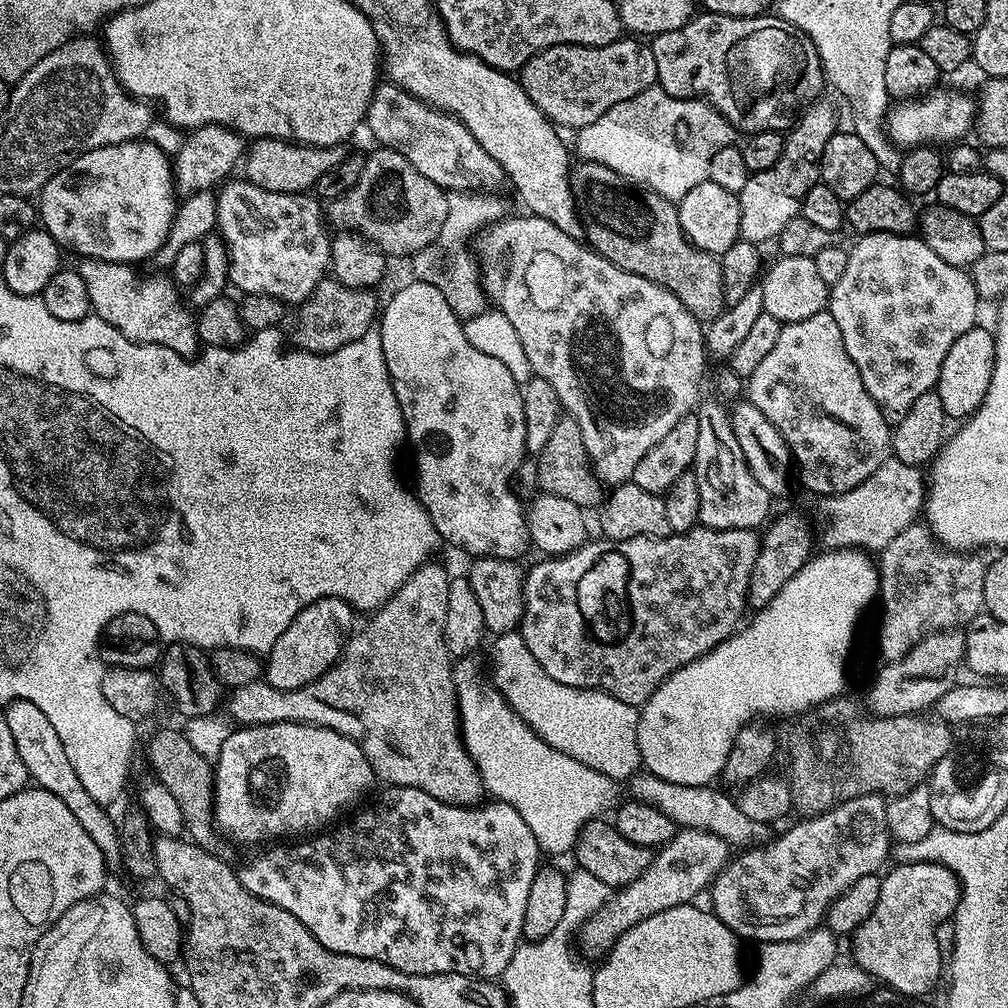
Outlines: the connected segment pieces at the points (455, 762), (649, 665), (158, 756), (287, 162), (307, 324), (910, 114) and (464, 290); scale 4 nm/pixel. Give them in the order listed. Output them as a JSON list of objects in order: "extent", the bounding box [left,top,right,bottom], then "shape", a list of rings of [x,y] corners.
[{"extent":[226,562,486,808],"shape":[[[429,562],[423,564],[418,570],[414,570],[410,574],[410,578],[406,578],[406,582],[402,587],[399,588],[393,596],[387,597],[387,599],[383,601],[385,604],[373,614],[372,621],[370,621],[360,633],[357,631],[355,634],[347,637],[344,651],[340,653],[340,659],[337,660],[334,667],[330,670],[326,670],[326,674],[322,674],[322,678],[318,678],[313,684],[308,684],[305,688],[299,688],[298,690],[278,690],[274,686],[270,686],[268,681],[263,678],[250,682],[250,686],[233,688],[226,700],[226,708],[228,706],[229,712],[227,712],[227,715],[240,726],[294,722],[295,724],[313,724],[314,726],[329,728],[338,734],[342,734],[346,738],[350,738],[359,746],[362,750],[362,754],[366,754],[366,758],[372,767],[373,777],[375,777],[377,781],[385,780],[383,782],[385,785],[394,788],[422,790],[426,794],[430,794],[430,798],[438,798],[438,802],[446,802],[454,806],[471,808],[479,805],[486,796],[484,783],[480,781],[480,773],[476,771],[476,763],[472,761],[472,755],[466,750],[466,746],[460,734],[460,702],[456,694],[456,687],[452,681],[454,657],[448,650],[448,643],[444,640],[446,602],[450,598],[450,590],[448,589],[450,573],[448,573],[442,565],[436,563],[437,562]]]},{"extent":[518,526,760,706],"shape":[[[697,526],[688,532],[677,532],[659,538],[639,536],[629,540],[599,539],[586,542],[581,548],[575,548],[573,552],[568,552],[564,556],[540,558],[532,569],[530,567],[527,569],[524,577],[524,613],[518,631],[526,646],[530,646],[530,654],[538,658],[538,666],[542,666],[542,670],[546,670],[546,674],[550,674],[554,682],[562,682],[566,686],[575,688],[593,688],[627,704],[642,706],[652,697],[654,690],[658,690],[658,686],[667,676],[673,676],[682,666],[712,652],[714,646],[721,644],[726,637],[741,627],[745,619],[744,608],[749,607],[750,574],[754,572],[754,562],[758,562],[760,536],[750,528],[718,530]]]},{"extent":[148,728,218,849],"shape":[[[164,728],[148,744],[148,764],[152,767],[151,775],[178,802],[187,839],[200,848],[215,849],[218,829],[214,819],[214,768],[210,761],[186,742],[183,731]]]},{"extent":[242,140,350,194],"shape":[[[252,140],[242,160],[243,175],[254,186],[274,194],[304,194],[315,189],[326,170],[334,170],[350,152],[344,144],[315,148],[312,144],[294,144],[290,140]]]},{"extent":[290,278,378,354],"shape":[[[325,278],[320,280],[319,282],[316,283],[316,289],[313,290],[313,292],[311,292],[309,296],[307,296],[307,298],[305,298],[304,303],[299,305],[299,307],[295,309],[296,321],[294,321],[292,324],[292,336],[290,332],[291,343],[293,340],[293,342],[296,343],[293,345],[295,345],[295,347],[302,352],[313,352],[314,354],[326,354],[327,352],[333,352],[334,350],[338,350],[342,346],[346,346],[347,344],[349,344],[350,342],[354,342],[358,338],[362,338],[362,334],[366,334],[367,332],[373,331],[374,325],[377,323],[378,320],[378,304],[376,308],[376,296],[375,296],[376,294],[377,293],[373,291],[373,289],[351,288],[350,286],[346,286],[342,282],[338,282],[335,278]]]},{"extent":[886,90,976,149],"shape":[[[932,90],[919,98],[908,98],[891,109],[886,116],[886,135],[893,144],[901,149],[918,148],[921,146],[943,146],[951,145],[953,142],[960,142],[965,139],[967,132],[973,131],[976,122],[976,100],[968,97],[964,92],[940,92]]]},{"extent":[410,190,505,318],"shape":[[[488,190],[478,192],[454,192],[448,197],[448,209],[446,210],[446,222],[442,222],[438,248],[444,251],[444,260],[436,253],[436,250],[425,250],[411,257],[410,264],[414,271],[415,279],[425,280],[442,290],[446,302],[455,310],[461,318],[471,318],[485,311],[486,293],[482,283],[478,264],[464,247],[469,247],[470,241],[489,224],[495,224],[497,220],[505,219],[504,204]]]}]

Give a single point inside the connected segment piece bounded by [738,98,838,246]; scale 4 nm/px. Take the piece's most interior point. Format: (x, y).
(771, 197)

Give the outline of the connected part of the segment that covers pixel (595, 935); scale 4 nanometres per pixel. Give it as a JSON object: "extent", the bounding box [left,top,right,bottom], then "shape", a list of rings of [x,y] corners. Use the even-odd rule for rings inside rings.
{"extent":[578,828,730,957],"shape":[[[680,828],[668,844],[653,855],[650,866],[634,882],[619,889],[593,914],[578,931],[578,944],[583,955],[603,957],[626,930],[638,926],[646,918],[679,904],[691,904],[700,891],[707,889],[730,859],[730,845],[718,834],[697,828]]]}

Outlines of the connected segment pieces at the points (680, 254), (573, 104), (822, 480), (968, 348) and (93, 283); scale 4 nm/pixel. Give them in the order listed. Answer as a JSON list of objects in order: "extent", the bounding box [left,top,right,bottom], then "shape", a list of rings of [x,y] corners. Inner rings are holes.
[{"extent":[568,160,726,322],"shape":[[[593,160],[573,163],[568,181],[576,203],[576,213],[580,216],[583,239],[592,251],[622,270],[638,274],[663,288],[669,288],[678,298],[678,302],[682,302],[682,306],[686,306],[686,310],[690,310],[690,314],[697,320],[707,322],[720,316],[726,305],[719,259],[711,256],[709,252],[695,248],[684,237],[684,232],[676,221],[677,205],[673,201],[662,198],[662,194],[652,192],[649,188],[641,188],[638,184],[618,182],[610,166]]]},{"extent":[518,38,656,130],"shape":[[[621,38],[593,48],[577,44],[550,46],[535,52],[524,63],[518,79],[530,102],[542,110],[547,120],[561,129],[579,130],[602,118],[610,106],[618,106],[618,102],[626,102],[626,98],[634,98],[642,90],[653,87],[656,67],[647,43],[636,38]]]},{"extent":[746,310,892,498],"shape":[[[827,310],[814,314],[814,318],[802,318],[802,322],[781,327],[778,342],[774,342],[770,354],[766,354],[758,370],[747,377],[746,396],[774,422],[774,430],[782,434],[792,454],[798,480],[800,476],[801,482],[819,498],[841,496],[846,490],[854,490],[854,486],[866,482],[866,478],[892,456],[890,421],[878,410],[874,398],[870,398],[858,366],[854,366],[850,354],[846,354],[842,330],[838,330],[838,322],[834,322]]]},{"extent":[935,326,996,422],"shape":[[[983,326],[966,330],[962,338],[950,346],[946,358],[942,358],[942,370],[938,374],[935,391],[942,398],[942,410],[949,421],[963,422],[982,406],[986,398],[986,390],[990,390],[990,378],[994,374],[994,358],[996,357],[996,338]]]},{"extent":[78,258,201,358],"shape":[[[87,258],[79,263],[78,271],[82,282],[86,282],[86,294],[90,294],[95,315],[110,322],[110,326],[126,334],[126,338],[135,344],[166,346],[174,350],[174,354],[189,358],[197,355],[201,343],[200,335],[196,333],[196,317],[193,309],[182,299],[181,289],[167,275],[148,276],[140,281],[137,269],[130,264]]]}]

